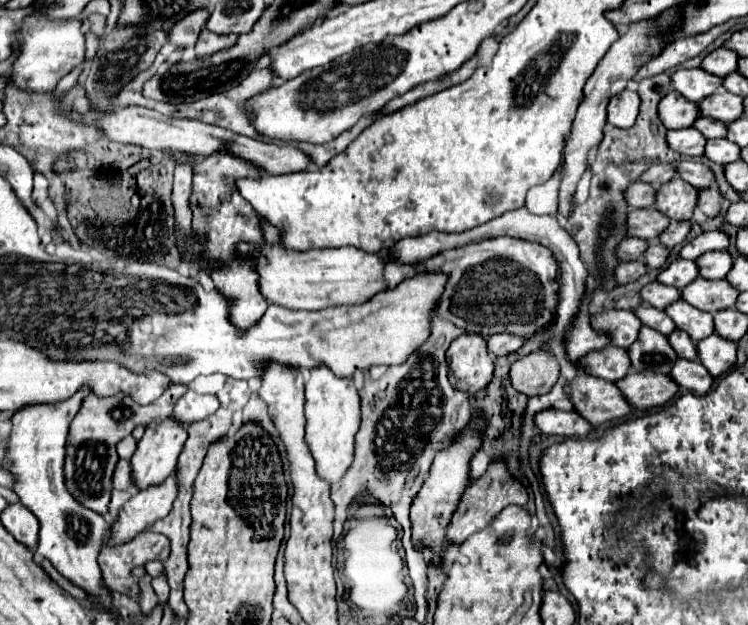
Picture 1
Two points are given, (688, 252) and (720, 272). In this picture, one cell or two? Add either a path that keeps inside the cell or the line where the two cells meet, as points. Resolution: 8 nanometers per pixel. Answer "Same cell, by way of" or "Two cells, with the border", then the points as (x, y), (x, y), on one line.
Two cells, with the border (695, 261), (706, 252), (727, 250)

